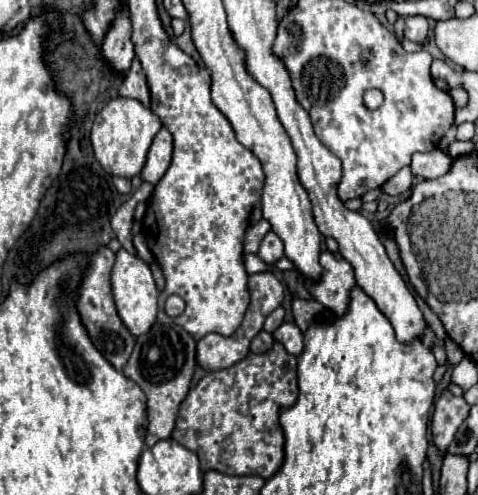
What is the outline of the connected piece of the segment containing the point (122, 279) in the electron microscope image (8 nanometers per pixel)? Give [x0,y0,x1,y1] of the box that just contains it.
[111,249,159,335]

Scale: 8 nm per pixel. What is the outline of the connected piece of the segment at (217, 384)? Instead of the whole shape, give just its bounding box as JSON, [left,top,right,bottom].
[171,341,299,479]

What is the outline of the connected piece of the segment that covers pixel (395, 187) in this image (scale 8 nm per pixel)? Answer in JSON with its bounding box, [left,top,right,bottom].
[381,167,413,195]

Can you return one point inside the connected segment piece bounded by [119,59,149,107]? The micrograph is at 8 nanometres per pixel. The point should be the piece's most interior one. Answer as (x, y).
(135, 85)

